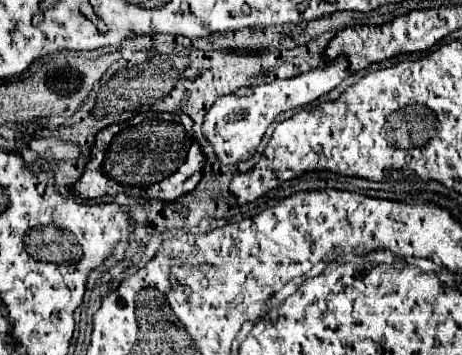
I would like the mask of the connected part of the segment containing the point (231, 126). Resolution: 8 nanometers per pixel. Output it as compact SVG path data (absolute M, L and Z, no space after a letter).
M339 57L337 61L311 69L309 73L303 73L293 79L273 81L269 85L245 87L231 95L221 95L213 103L213 107L207 111L201 133L213 147L215 157L221 165L237 165L241 161L249 161L253 157L253 153L257 151L263 133L267 131L267 127L273 123L273 119L279 113L313 103L321 95L335 89L345 77L347 77L347 61L345 61L345 57Z

